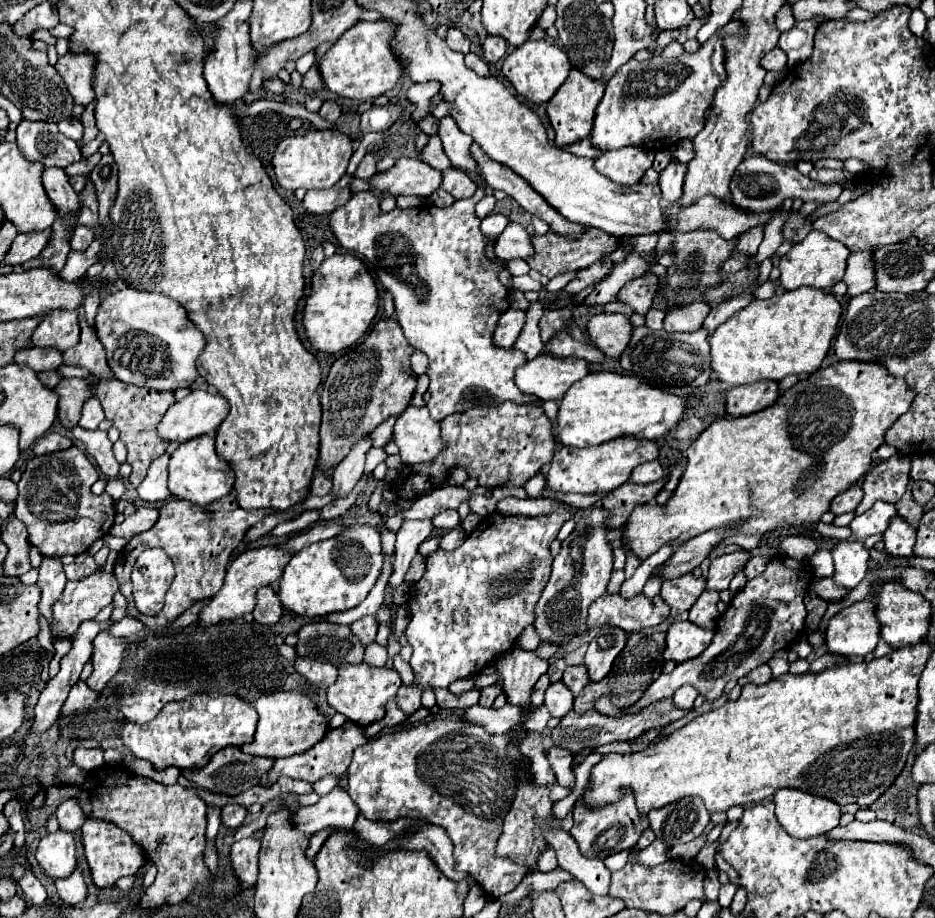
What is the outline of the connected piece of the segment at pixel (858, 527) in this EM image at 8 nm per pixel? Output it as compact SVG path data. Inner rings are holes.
M876 502L870 510L866 510L864 514L860 514L852 520L852 524L850 524L852 534L858 540L864 540L872 534L882 534L888 528L888 524L894 516L896 516L896 506L894 504Z

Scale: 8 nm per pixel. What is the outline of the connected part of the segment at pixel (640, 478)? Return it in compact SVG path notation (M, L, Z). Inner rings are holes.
M644 462L640 466L634 468L632 472L632 482L636 484L648 484L648 482L656 482L660 480L660 476L664 476L664 470L660 466L660 462Z

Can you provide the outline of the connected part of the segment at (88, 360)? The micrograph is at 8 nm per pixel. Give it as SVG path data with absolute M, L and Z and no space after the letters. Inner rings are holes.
M78 308L78 320L80 320L80 342L64 352L64 360L66 364L72 366L80 366L90 370L92 374L96 374L100 380L106 378L114 378L112 370L106 364L106 356L104 356L104 348L96 336L96 330L86 322L84 318L84 308Z

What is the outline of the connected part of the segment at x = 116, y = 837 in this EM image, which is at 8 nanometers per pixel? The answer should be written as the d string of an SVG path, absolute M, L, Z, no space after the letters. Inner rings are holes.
M86 820L82 826L82 842L84 842L84 856L90 866L92 882L100 890L106 886L114 886L116 880L122 876L136 874L138 868L144 864L144 854L140 852L140 846L128 836L128 832L104 820Z

